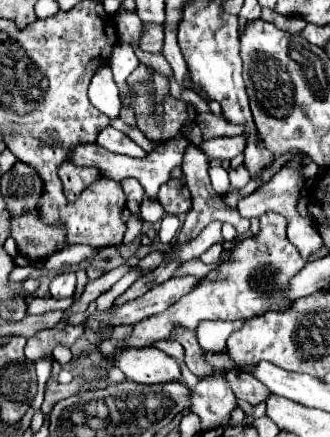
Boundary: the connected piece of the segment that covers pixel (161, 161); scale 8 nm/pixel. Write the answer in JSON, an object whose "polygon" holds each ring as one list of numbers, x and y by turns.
{"polygon":[[178,134,178,138,172,138,172,140,166,140,162,144,156,146,154,152,150,152,146,158,130,158,130,156,122,156,122,154,112,154,108,152,106,148,98,146,98,144,80,144,72,156,68,158,72,164,76,166,96,166,106,178,112,178,116,182,124,180,124,178,136,178,142,188,152,196,156,198,158,194,158,188,170,180,170,172,182,164,182,156,184,156,184,136]]}

